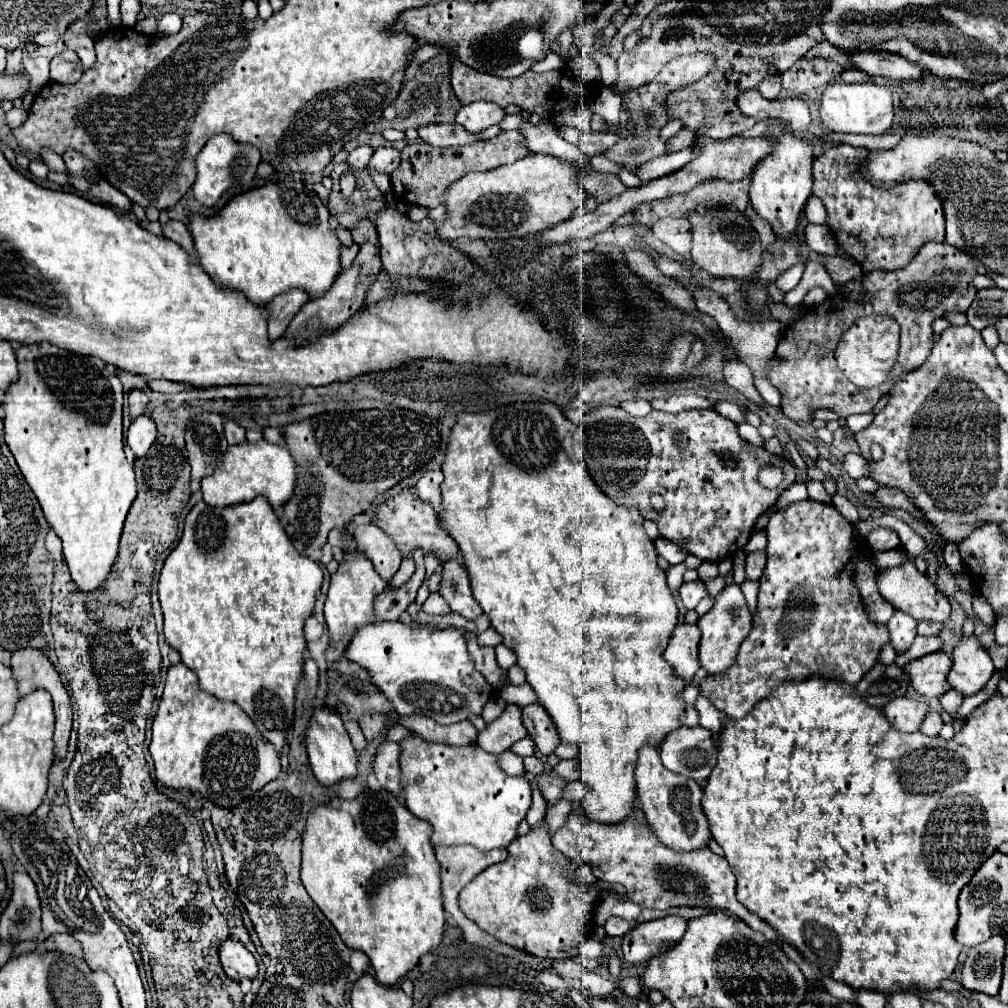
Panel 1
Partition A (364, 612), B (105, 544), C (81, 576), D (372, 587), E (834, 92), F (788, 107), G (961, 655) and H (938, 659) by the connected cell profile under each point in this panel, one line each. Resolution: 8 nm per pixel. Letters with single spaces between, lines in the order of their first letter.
A D
B C
E
F
G
H

